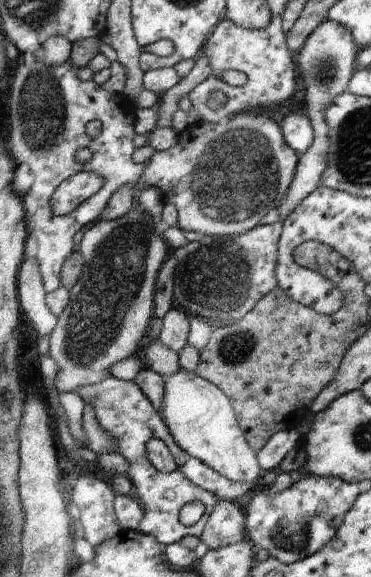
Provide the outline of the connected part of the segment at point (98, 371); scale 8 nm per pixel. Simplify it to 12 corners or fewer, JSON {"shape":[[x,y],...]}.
{"shape":[[137,207],[80,242],[50,335],[73,392],[142,350],[168,246]]}

